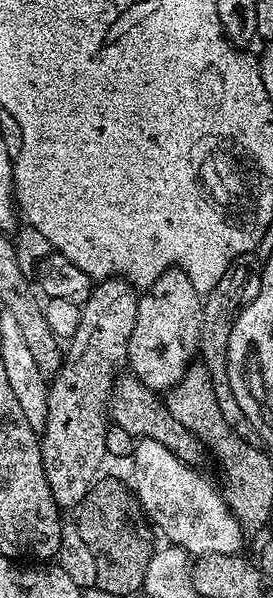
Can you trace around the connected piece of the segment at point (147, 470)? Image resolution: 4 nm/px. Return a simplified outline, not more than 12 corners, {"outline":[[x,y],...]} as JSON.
{"outline":[[135,445],[147,516],[192,557],[236,555],[243,528],[202,471]]}

